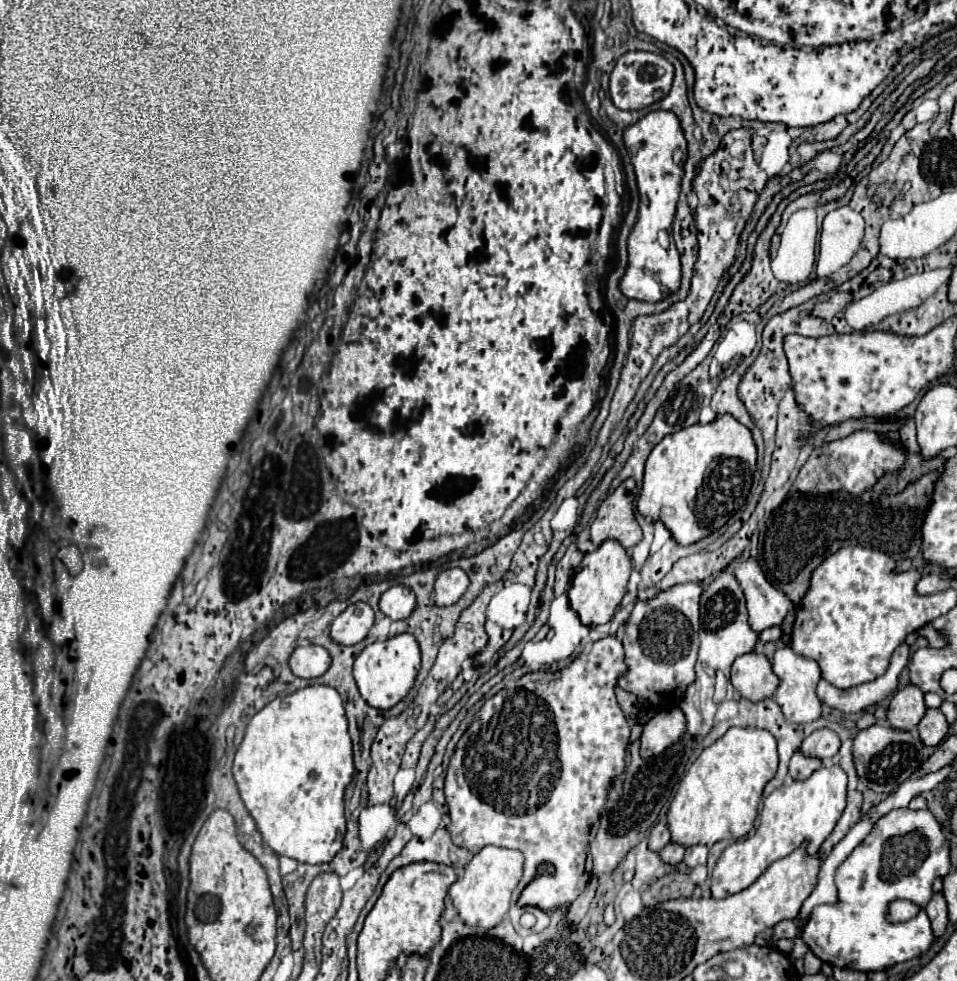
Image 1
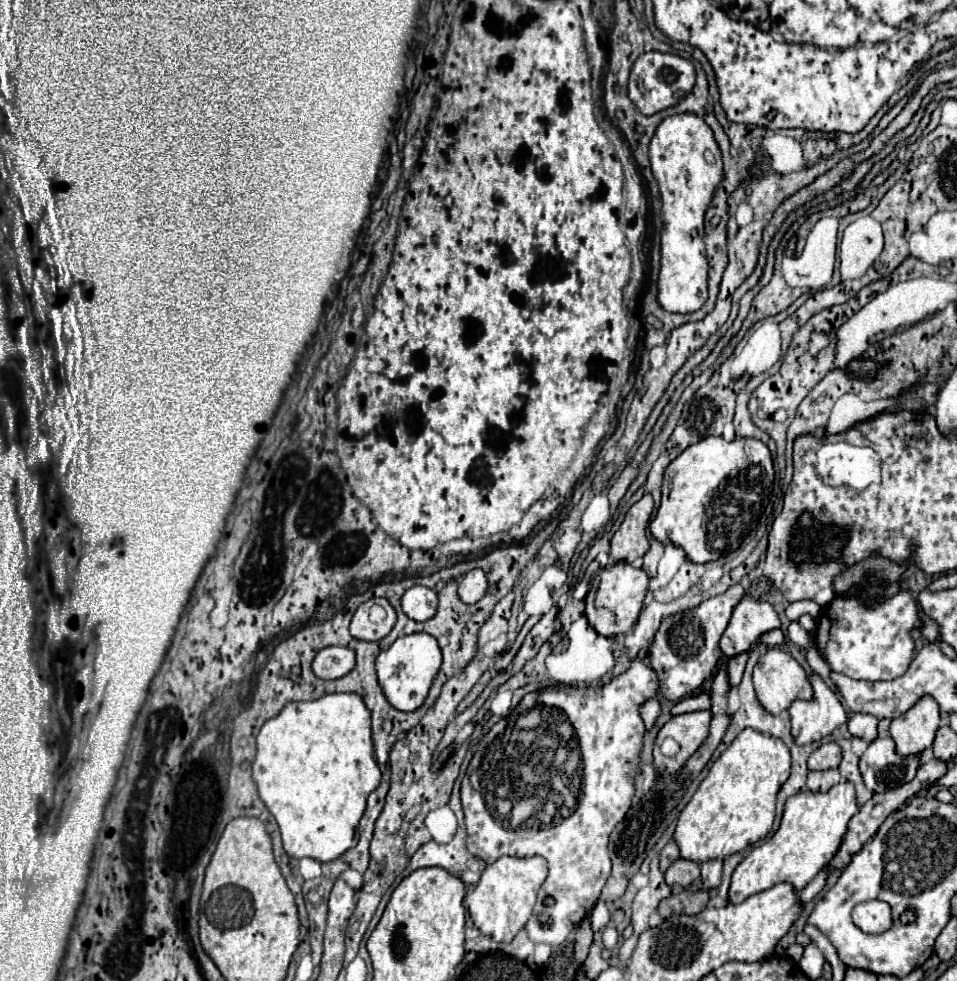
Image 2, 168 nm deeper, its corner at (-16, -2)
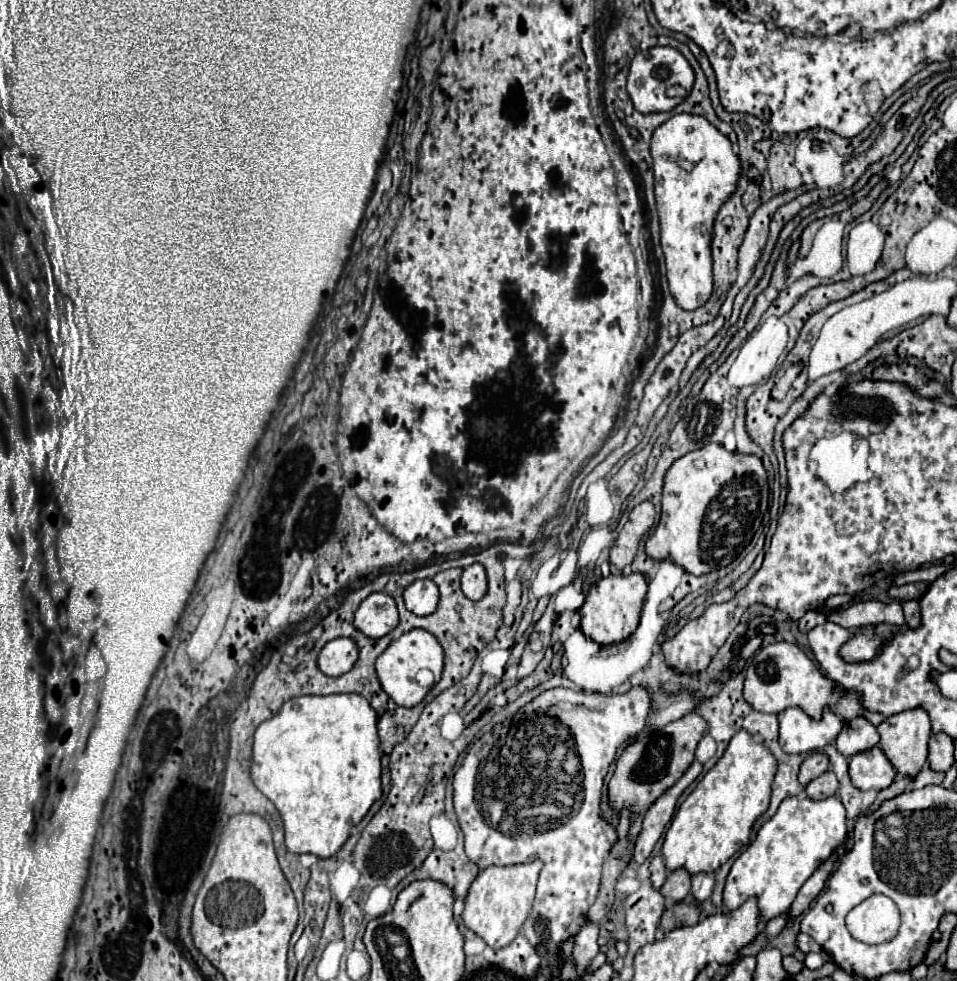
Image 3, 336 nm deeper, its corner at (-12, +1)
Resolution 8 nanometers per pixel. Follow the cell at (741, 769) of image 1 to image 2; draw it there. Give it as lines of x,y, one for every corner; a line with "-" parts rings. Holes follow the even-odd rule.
752,728
742,730
710,766
708,776
680,812
674,832
680,856
704,862
730,856
762,840
772,830
776,794
790,776
790,762
788,746
782,740

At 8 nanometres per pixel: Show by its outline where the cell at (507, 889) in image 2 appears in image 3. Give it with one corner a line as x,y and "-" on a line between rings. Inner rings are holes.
532,861
524,865
510,865
510,867
488,867
480,871
480,875
470,885
466,895
466,907
462,913
464,925
474,931
478,937
486,941
492,949
502,949
514,941
522,923
532,911
532,901
536,893
536,883
540,875
542,863

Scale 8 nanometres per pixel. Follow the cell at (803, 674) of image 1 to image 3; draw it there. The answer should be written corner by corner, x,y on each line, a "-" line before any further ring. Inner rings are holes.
790,707
778,713
778,721
780,747
790,755
820,751
822,747
836,741
844,727
844,723
832,711
824,711
822,719
814,721
798,707

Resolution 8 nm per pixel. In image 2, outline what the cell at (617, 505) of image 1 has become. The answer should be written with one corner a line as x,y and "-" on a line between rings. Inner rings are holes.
644,494
636,504
628,508
624,522
620,524
618,532
614,532
610,540
610,556
616,562
626,560
632,564
648,552
650,542
646,536
646,528
648,528
652,510
654,510
654,500
648,494

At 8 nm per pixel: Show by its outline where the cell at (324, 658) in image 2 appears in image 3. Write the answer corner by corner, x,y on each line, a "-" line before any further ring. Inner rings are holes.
338,637
324,645
324,649
320,651
320,657
318,657
318,667
328,677
338,677
354,667
358,653
360,651
358,651
358,645
354,639

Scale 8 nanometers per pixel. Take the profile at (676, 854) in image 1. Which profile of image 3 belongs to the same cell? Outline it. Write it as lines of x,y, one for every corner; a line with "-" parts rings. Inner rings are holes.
678,869
678,871
672,871
666,879
666,883
662,885
660,893
674,901
674,903
680,903
686,899
686,895
690,893
690,875
686,869

